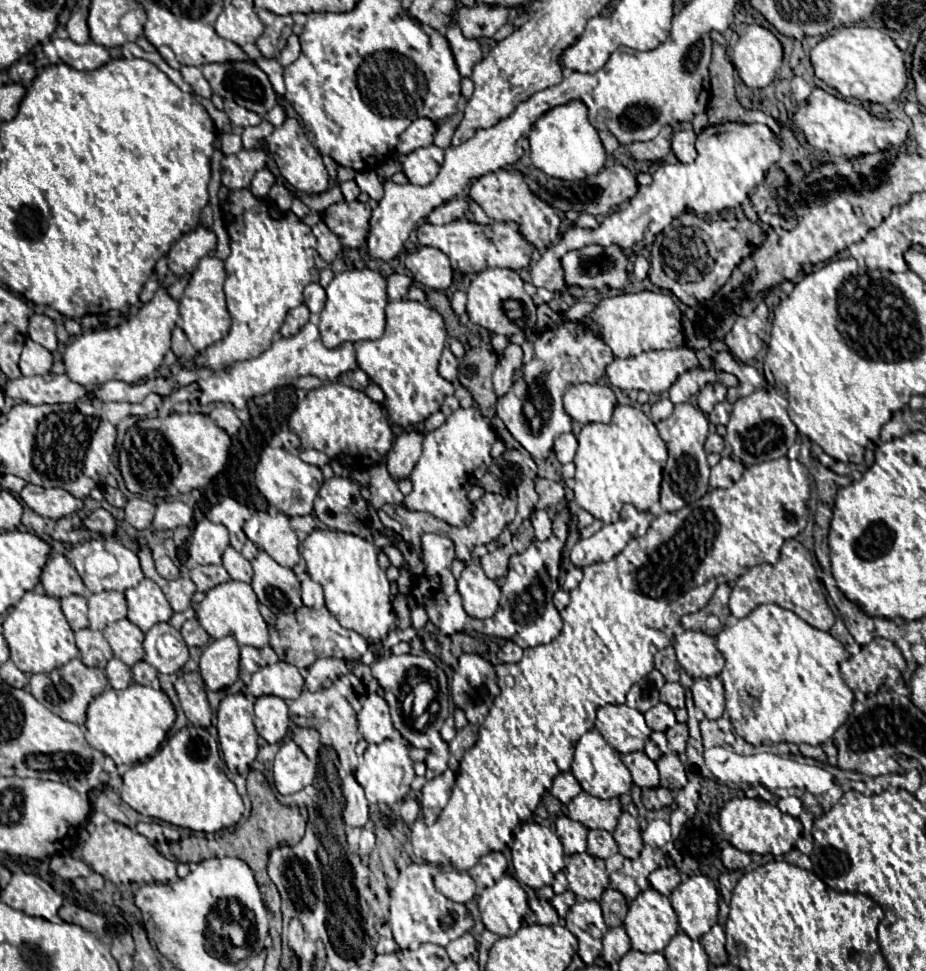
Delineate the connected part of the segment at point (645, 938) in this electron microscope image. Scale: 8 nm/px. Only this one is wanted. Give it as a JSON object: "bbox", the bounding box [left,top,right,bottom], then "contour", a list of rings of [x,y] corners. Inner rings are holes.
{"bbox":[624,888,678,952],"contour":[[[648,888],[630,902],[624,928],[634,950],[662,952],[678,934],[678,918],[670,900],[654,888]]]}

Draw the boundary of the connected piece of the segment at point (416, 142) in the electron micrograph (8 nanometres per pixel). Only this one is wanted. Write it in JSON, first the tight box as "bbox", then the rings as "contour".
{"bbox":[396,118,436,156],"contour":[[[418,118],[414,120],[402,134],[400,134],[400,142],[396,146],[398,154],[400,156],[406,156],[410,154],[412,150],[416,148],[422,148],[422,146],[430,146],[432,144],[432,138],[434,138],[434,132],[436,132],[436,126],[426,120],[426,118]]]}

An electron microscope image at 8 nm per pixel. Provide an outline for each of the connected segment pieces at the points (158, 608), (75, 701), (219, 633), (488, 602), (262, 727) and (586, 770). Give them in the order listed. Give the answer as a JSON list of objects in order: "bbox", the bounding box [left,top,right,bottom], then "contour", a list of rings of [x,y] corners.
[{"bbox":[126,578,172,632],"contour":[[[144,578],[136,588],[126,590],[128,600],[128,620],[132,620],[142,632],[148,632],[158,622],[168,622],[172,608],[160,590],[160,586]]]},{"bbox":[30,658,108,726],"contour":[[[80,658],[70,660],[68,664],[48,672],[48,674],[32,674],[30,676],[30,694],[36,696],[36,700],[40,700],[40,704],[44,704],[50,712],[54,712],[56,716],[74,722],[78,726],[86,724],[86,712],[90,702],[100,696],[104,690],[108,688],[108,678],[104,674],[104,670],[100,668],[88,668],[86,664],[82,664]]]},{"bbox":[196,580,270,648],"contour":[[[228,580],[224,584],[218,584],[216,588],[206,592],[206,598],[196,606],[196,616],[202,624],[202,628],[212,638],[224,638],[234,636],[240,646],[254,646],[254,648],[266,648],[270,646],[270,634],[268,624],[264,622],[260,610],[258,610],[258,598],[250,584]]]},{"bbox":[458,560,500,620],"contour":[[[478,560],[464,568],[458,580],[458,592],[468,616],[480,620],[494,616],[500,602],[500,586],[484,574]]]},{"bbox":[254,696,290,744],"contour":[[[260,696],[256,698],[254,710],[256,710],[254,726],[258,734],[268,744],[282,742],[282,738],[288,734],[288,728],[290,728],[286,702],[278,696]]]},{"bbox":[572,730,632,798],"contour":[[[590,730],[578,740],[572,762],[572,774],[580,782],[584,792],[598,798],[616,798],[620,794],[628,794],[632,786],[632,776],[628,776],[628,768],[624,768],[622,758],[614,748],[606,744],[598,730]]]}]

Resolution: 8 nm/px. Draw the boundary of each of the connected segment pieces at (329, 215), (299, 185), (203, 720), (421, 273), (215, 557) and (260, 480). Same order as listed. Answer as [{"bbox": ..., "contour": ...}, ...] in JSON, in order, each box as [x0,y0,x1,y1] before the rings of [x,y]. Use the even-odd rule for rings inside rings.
[{"bbox":[324,200,372,248],"contour":[[[360,200],[332,204],[324,212],[324,222],[338,236],[342,246],[360,248],[366,242],[372,208]]]},{"bbox":[266,118,328,196],"contour":[[[286,118],[286,122],[280,128],[274,128],[274,132],[266,138],[266,146],[272,152],[280,174],[286,178],[286,182],[292,186],[292,190],[298,196],[314,196],[328,190],[328,172],[322,164],[322,156],[308,142],[304,130],[294,118]]]},{"bbox":[174,672,212,728],"contour":[[[186,672],[180,674],[174,684],[182,710],[190,724],[196,724],[200,728],[208,728],[212,720],[212,710],[206,698],[206,686],[198,672]]]},{"bbox":[406,246,452,290],"contour":[[[424,246],[416,252],[410,252],[406,256],[406,266],[410,268],[413,278],[428,288],[446,290],[452,284],[450,260],[444,252],[436,248]]]},{"bbox":[188,520,230,564],"contour":[[[202,520],[196,524],[188,542],[188,554],[198,564],[222,564],[222,554],[230,544],[228,528]]]},{"bbox":[254,446,324,518],"contour":[[[272,446],[262,450],[254,476],[256,476],[256,486],[262,492],[262,496],[268,500],[268,504],[290,518],[312,514],[314,512],[312,502],[318,496],[320,484],[324,484],[324,474],[318,466],[306,464],[296,454],[290,454],[284,448],[272,448]]]}]

